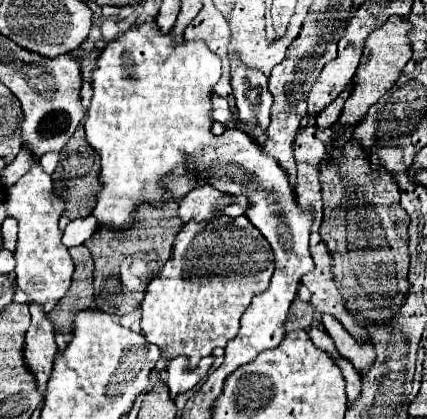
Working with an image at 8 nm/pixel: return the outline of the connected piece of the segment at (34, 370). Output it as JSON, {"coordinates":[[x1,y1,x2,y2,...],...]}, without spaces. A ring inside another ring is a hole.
{"coordinates":[[31,304,31,326,25,334,23,362,25,368,33,374,37,388,43,392,51,374,53,358,57,354,53,324,47,320,47,314,41,306]]}

